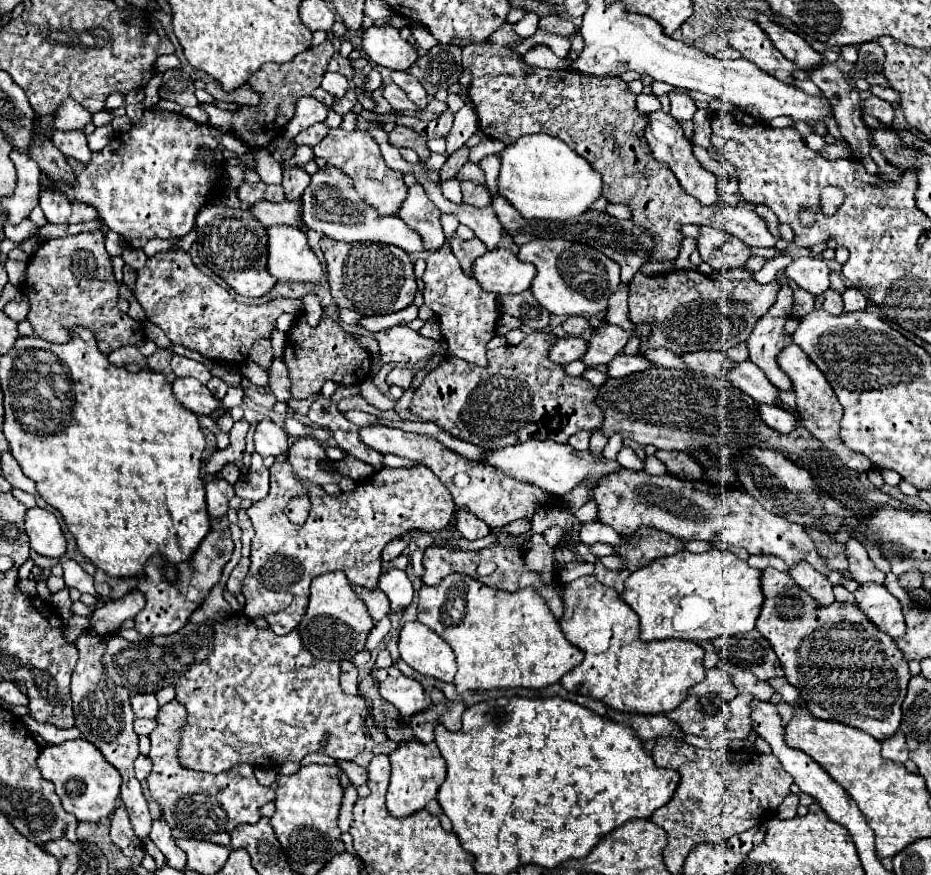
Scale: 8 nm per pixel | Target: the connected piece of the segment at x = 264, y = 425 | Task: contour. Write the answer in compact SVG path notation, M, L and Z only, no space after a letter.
M264 419L258 423L254 433L254 445L256 453L262 457L278 457L288 451L288 437L280 425L276 425L270 419Z

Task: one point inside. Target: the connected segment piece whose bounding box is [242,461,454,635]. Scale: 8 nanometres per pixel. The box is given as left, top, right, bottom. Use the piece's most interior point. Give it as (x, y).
(346, 532)

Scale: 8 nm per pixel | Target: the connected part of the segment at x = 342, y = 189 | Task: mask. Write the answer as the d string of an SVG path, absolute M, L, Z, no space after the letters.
M326 165L326 169L320 169L312 183L310 183L310 213L302 213L304 225L308 229L314 229L326 237L332 237L336 241L376 241L376 243L386 243L386 245L396 245L404 249L406 253L420 253L424 251L422 237L418 231L410 229L398 215L380 215L376 209L366 205L354 185L352 179L342 173L336 167Z

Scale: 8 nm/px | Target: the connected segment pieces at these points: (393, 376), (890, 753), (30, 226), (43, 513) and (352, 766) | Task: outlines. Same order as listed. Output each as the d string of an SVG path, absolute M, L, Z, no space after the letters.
M396 367L388 373L388 385L398 385L402 389L408 389L412 385L412 369L410 367Z
M902 733L894 735L892 739L884 741L882 743L882 757L888 759L888 761L894 761L894 763L904 763L906 761L906 739Z
M24 219L22 223L18 225L12 225L12 223L4 223L4 235L16 243L20 243L22 239L26 239L30 233L36 233L38 231L38 225L32 223L30 219Z
M40 507L28 509L24 515L24 531L30 537L32 551L54 559L64 557L66 539L62 535L60 523L54 517L54 513Z
M338 763L340 765L340 769L348 775L348 779L350 779L350 783L352 785L356 785L356 787L360 787L360 785L366 785L368 783L368 773L366 773L366 769L362 769L362 767L358 767L356 763Z

